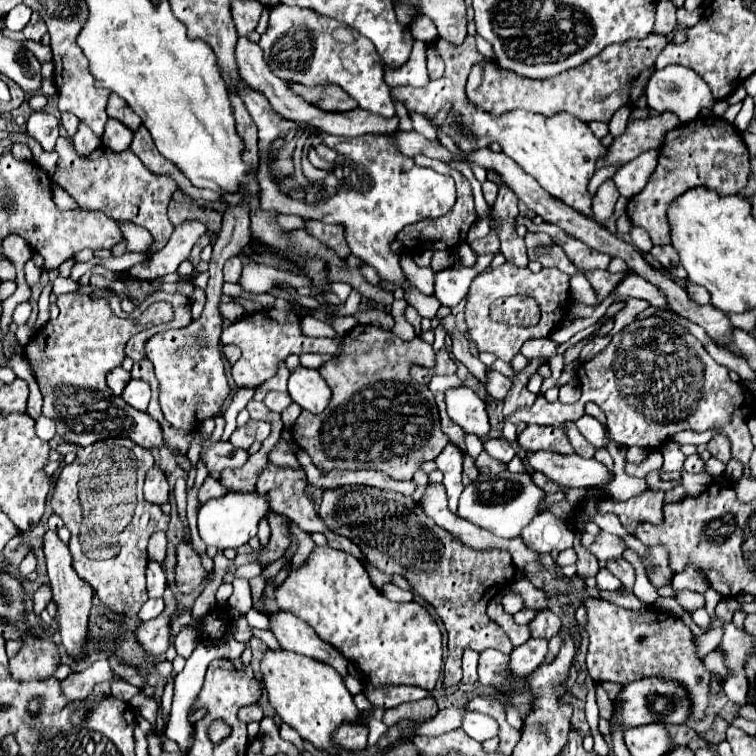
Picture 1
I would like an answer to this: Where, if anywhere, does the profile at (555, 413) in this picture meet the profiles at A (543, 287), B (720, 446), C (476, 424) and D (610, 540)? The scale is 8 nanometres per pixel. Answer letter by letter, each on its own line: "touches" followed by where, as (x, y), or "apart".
A: apart
B: touches (728, 440)
C: apart
D: apart

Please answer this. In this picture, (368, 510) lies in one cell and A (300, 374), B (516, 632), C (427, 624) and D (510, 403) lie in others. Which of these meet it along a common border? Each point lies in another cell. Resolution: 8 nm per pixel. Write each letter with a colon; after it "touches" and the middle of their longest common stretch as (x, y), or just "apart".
A: apart
B: touches (499, 624)
C: touches (442, 667)
D: apart

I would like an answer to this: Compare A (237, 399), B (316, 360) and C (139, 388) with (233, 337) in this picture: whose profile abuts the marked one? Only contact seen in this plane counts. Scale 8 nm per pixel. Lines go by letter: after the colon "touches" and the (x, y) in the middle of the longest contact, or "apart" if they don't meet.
A: touches (246, 387)
B: touches (316, 352)
C: apart

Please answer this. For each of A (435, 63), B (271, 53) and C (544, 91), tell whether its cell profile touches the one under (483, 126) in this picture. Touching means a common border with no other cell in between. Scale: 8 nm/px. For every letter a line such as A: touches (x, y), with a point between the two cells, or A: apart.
A: touches (441, 59)
B: touches (391, 96)
C: touches (512, 109)

